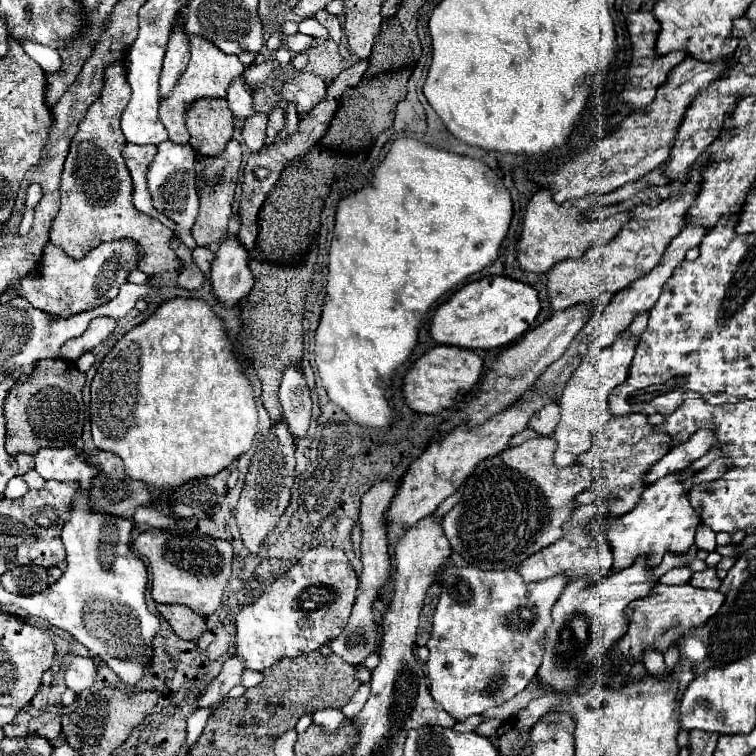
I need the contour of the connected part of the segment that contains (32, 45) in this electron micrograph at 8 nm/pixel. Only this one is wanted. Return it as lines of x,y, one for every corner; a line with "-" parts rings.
18,40
24,52
40,64
44,72
58,72
62,66
58,50
50,50
50,46
42,46
40,42
30,42
30,40

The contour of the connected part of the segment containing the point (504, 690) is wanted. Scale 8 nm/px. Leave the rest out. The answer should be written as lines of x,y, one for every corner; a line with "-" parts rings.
476,566
446,568
442,574
444,590
434,612
432,638
428,640
430,658
426,662
430,680
428,688
434,702
438,702
456,722
464,722
472,714
482,714
488,708
500,706
522,692
526,684
536,676
536,670
542,662
542,648
538,640
544,638
544,632
552,622
550,610
566,584
568,580
562,574
526,584
516,570
484,572

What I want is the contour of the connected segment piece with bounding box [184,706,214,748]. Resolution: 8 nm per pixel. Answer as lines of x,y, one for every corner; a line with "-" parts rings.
214,706
202,708
202,710
198,710
198,712
194,712
194,714
188,716
188,720
186,720
186,740
184,740
184,746
186,746
186,748
190,748
190,746
200,738
202,730
204,730
208,718
210,718
212,708
214,708

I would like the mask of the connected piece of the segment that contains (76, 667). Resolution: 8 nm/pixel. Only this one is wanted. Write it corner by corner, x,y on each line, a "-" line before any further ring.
76,656
76,658
72,658
64,678
66,678
66,686
70,690
74,690
76,694
80,694
80,692
92,688
94,676
96,676
96,662
92,658

